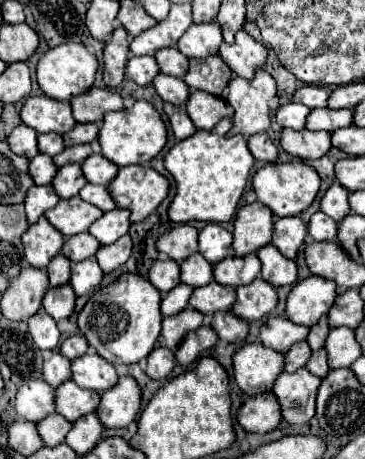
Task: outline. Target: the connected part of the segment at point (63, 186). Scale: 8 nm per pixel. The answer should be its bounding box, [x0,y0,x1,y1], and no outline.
[52,165,86,199]

